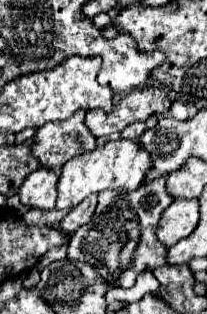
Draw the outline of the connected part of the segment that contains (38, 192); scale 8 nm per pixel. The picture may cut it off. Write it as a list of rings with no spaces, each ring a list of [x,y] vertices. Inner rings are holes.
[[[37,168],[23,180],[23,184],[19,188],[21,204],[27,208],[39,208],[39,210],[55,208],[57,180],[59,180],[59,174],[55,170]]]

